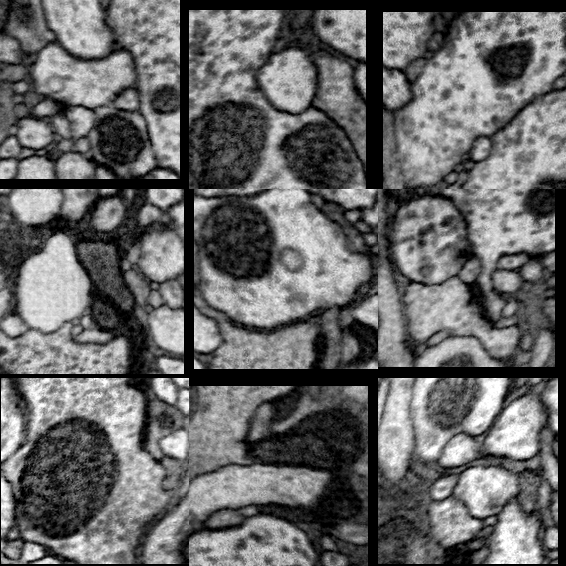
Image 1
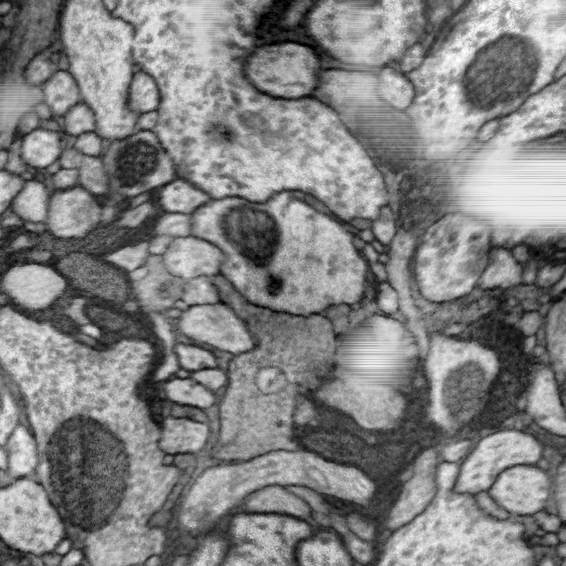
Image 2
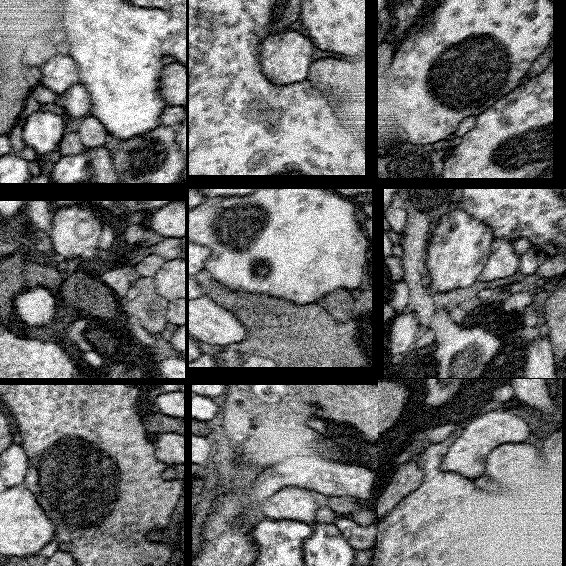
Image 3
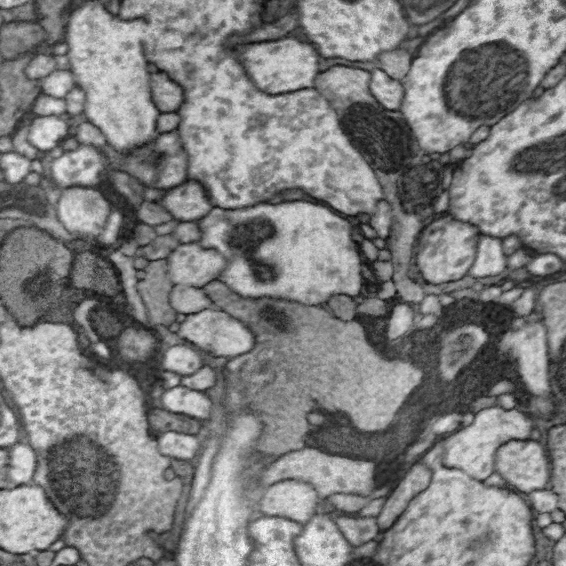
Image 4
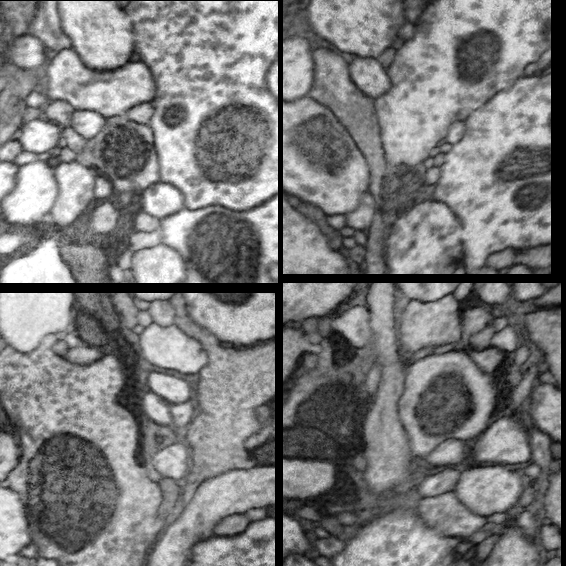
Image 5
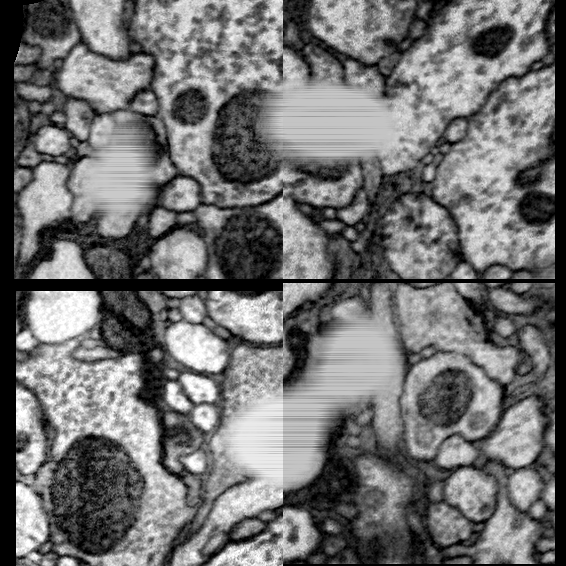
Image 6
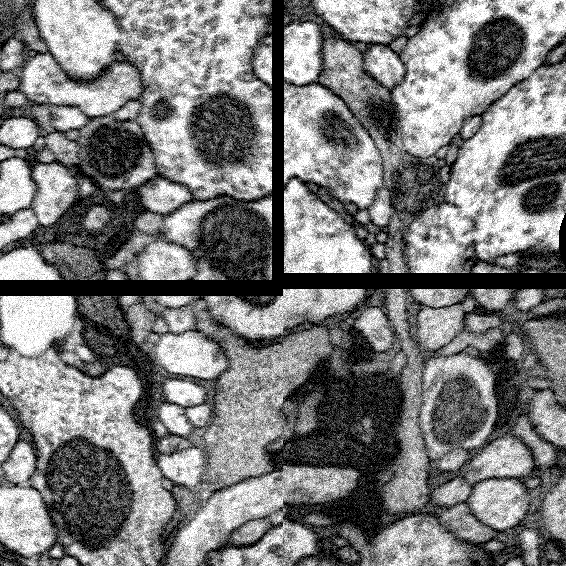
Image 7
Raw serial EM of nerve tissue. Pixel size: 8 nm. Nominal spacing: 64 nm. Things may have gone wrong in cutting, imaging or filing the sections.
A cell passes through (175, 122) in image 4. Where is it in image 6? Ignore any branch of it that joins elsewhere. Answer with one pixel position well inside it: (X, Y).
(146, 104)

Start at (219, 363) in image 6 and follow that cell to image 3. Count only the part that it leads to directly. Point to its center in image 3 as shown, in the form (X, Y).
(204, 320)

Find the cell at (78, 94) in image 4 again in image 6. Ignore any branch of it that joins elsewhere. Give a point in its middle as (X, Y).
(102, 130)

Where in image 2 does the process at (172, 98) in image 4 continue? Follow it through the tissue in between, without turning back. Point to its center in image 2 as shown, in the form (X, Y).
(144, 95)

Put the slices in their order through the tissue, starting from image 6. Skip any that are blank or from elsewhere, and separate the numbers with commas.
6, 1, 5, 7, 2, 3, 4

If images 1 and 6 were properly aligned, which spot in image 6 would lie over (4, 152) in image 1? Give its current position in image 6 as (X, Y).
(22, 158)

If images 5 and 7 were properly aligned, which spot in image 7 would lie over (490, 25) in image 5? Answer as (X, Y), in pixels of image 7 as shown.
(511, 10)

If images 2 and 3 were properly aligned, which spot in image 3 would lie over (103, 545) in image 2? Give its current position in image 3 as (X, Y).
(93, 551)

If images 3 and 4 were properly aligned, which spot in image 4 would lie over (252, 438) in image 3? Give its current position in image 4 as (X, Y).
(243, 433)

